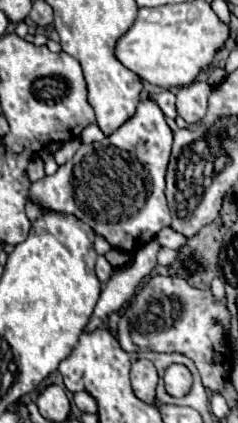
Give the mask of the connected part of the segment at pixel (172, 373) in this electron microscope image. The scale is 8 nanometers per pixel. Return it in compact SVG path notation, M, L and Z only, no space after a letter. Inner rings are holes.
M171 364L167 370L165 370L165 390L169 396L175 396L175 398L181 398L185 394L189 394L191 390L191 384L193 384L193 376L189 372L187 366L183 364Z

